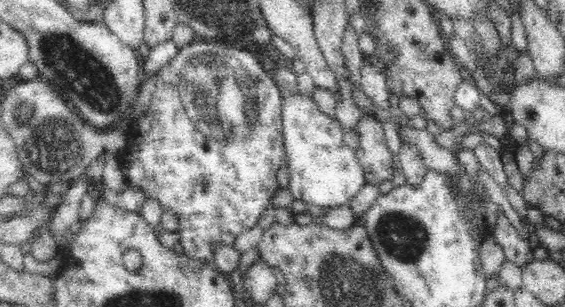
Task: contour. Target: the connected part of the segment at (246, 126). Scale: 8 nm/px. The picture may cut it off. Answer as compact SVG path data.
M204 39L194 41L179 49L178 54L172 61L162 67L155 74L156 89L153 98L142 119L135 119L129 125L127 132L127 142L124 148L116 153L119 164L126 166L124 171L126 183L138 186L145 199L157 199L162 206L163 212L173 213L178 216L178 233L180 233L180 245L184 250L183 254L190 259L198 261L214 260L214 248L212 245L223 243L224 245L234 245L236 237L245 229L252 229L258 223L258 217L271 207L272 197L278 191L279 185L276 181L281 166L283 165L285 145L282 137L282 91L278 87L274 78L266 74L262 63L256 52L246 50L244 47L230 46L226 43L205 41Z

